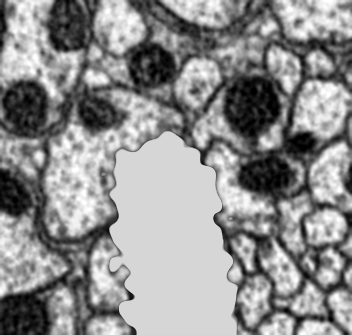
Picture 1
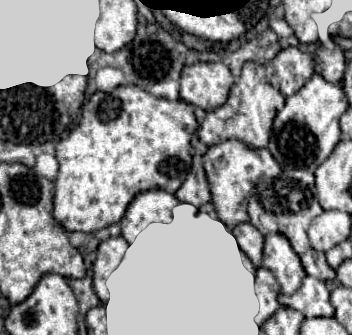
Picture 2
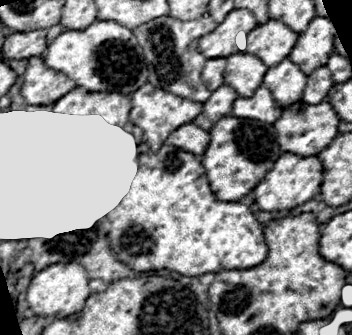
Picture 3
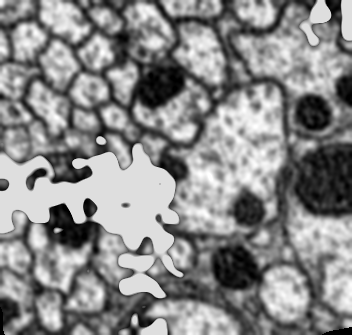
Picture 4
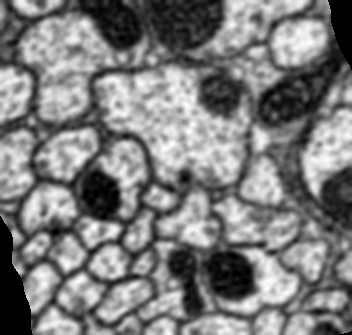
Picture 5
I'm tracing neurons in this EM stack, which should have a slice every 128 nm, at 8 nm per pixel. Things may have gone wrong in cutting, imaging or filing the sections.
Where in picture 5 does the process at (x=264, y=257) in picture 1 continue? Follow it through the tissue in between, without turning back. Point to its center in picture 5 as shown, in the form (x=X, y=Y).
(x=123, y=298)

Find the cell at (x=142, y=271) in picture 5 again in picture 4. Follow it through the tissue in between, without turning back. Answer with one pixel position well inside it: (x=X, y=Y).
(x=85, y=120)

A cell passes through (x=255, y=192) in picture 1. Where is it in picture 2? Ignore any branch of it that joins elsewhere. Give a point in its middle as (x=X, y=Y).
(x=233, y=168)

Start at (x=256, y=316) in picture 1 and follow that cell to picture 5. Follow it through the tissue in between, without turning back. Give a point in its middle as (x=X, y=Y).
(x=78, y=295)

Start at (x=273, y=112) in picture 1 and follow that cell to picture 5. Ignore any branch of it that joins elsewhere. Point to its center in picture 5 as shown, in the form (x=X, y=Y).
(x=242, y=224)

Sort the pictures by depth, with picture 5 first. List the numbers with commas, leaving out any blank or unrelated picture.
5, 3, 4, 2, 1

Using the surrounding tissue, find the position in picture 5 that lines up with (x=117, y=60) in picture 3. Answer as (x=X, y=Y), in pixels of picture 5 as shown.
(x=232, y=277)

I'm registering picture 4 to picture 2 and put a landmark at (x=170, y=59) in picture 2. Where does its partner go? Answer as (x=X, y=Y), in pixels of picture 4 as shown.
(x=210, y=271)

